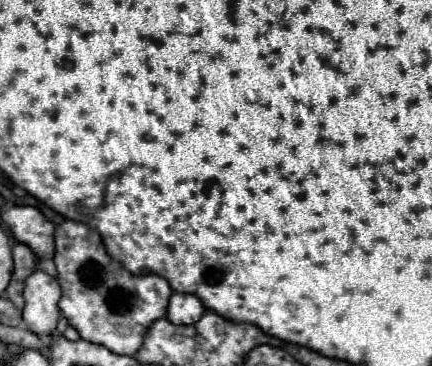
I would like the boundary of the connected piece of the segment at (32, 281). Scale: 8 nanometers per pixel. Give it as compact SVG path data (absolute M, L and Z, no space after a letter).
M35 270L25 280L23 296L25 296L23 320L27 328L39 336L51 334L61 316L57 306L61 298L61 288L57 280L43 270Z

